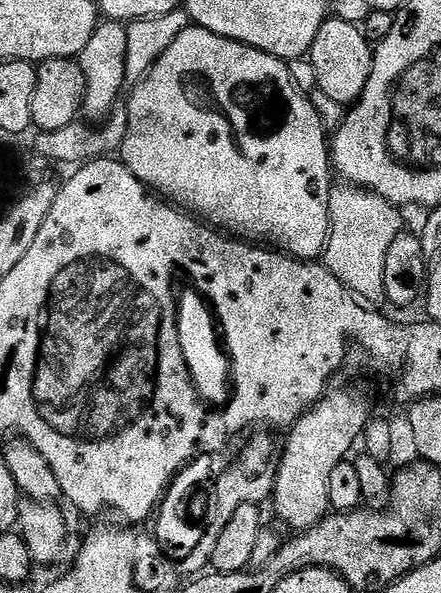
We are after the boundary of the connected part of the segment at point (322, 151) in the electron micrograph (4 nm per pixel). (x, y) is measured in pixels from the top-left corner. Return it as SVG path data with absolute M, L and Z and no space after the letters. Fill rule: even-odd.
M189 25L161 53L161 57L153 65L151 74L146 79L140 79L134 84L131 96L127 99L127 128L121 148L121 161L140 179L148 189L154 189L164 200L178 205L182 210L206 221L210 226L223 233L230 233L244 241L258 241L270 245L293 259L318 260L327 249L327 234L331 228L329 221L329 201L333 186L333 164L329 154L329 135L326 135L325 124L319 116L319 110L311 104L306 94L295 88L291 80L291 71L286 62L273 57L264 51L253 49L244 43L221 37L217 33L209 33L209 29Z

